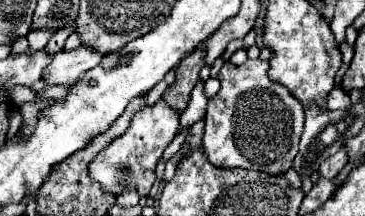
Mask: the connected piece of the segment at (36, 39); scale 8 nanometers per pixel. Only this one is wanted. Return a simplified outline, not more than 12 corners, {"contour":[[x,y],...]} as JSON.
{"contour":[[45,29],[30,31],[28,53],[43,49],[52,35]]}

